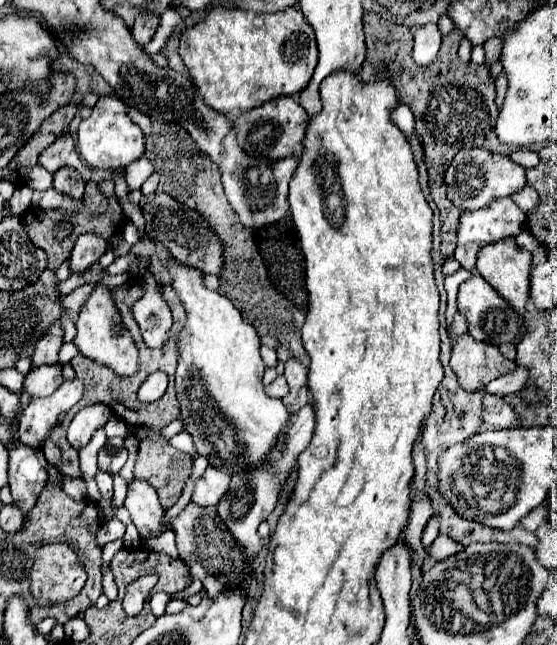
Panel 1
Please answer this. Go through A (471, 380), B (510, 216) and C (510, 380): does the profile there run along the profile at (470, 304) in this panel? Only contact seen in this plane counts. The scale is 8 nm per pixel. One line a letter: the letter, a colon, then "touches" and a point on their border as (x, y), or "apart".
A: touches (481, 340)
B: apart
C: apart

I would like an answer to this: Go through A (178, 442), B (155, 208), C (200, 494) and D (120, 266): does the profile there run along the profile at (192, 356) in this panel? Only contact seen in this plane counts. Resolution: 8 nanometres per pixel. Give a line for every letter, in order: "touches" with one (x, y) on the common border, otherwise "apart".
A: touches (193, 440)
B: touches (189, 264)
C: touches (220, 467)
D: apart

